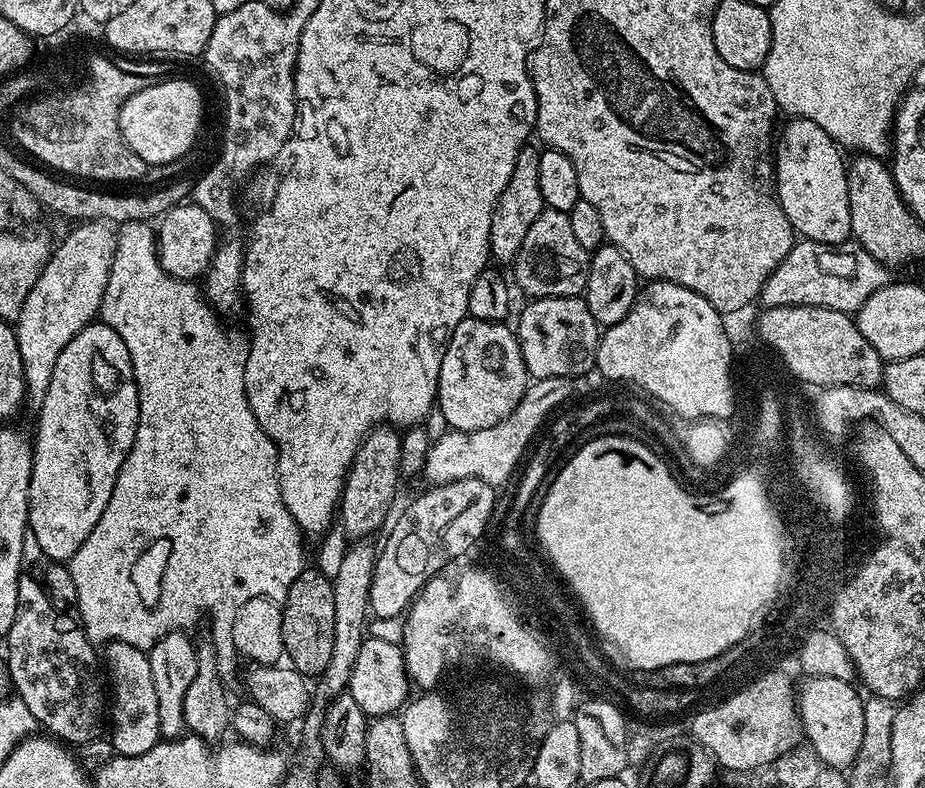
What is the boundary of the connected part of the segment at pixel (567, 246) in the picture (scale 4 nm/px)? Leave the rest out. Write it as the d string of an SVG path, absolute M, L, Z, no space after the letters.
M545 207L526 233L526 239L510 265L510 276L515 287L520 287L528 298L580 296L588 281L589 259L590 253L578 243L574 229L570 227L568 213Z

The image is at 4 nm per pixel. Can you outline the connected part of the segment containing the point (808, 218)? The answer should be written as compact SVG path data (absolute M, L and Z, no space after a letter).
M813 120L787 121L784 133L779 133L774 148L774 187L786 218L792 223L793 233L806 240L817 240L823 244L842 244L852 235L850 226L850 194L848 193L848 169L843 160L841 149L835 140L822 130Z

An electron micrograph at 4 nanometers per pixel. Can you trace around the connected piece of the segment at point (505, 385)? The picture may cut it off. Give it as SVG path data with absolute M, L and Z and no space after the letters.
M465 316L444 347L436 398L449 429L473 432L503 422L530 383L520 341L507 323Z

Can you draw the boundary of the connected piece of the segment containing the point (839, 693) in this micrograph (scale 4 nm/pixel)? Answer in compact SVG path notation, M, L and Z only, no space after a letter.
M808 676L805 681L798 688L798 707L807 743L818 759L831 768L848 770L855 762L863 738L864 700L856 693L857 685L842 678L821 676Z

